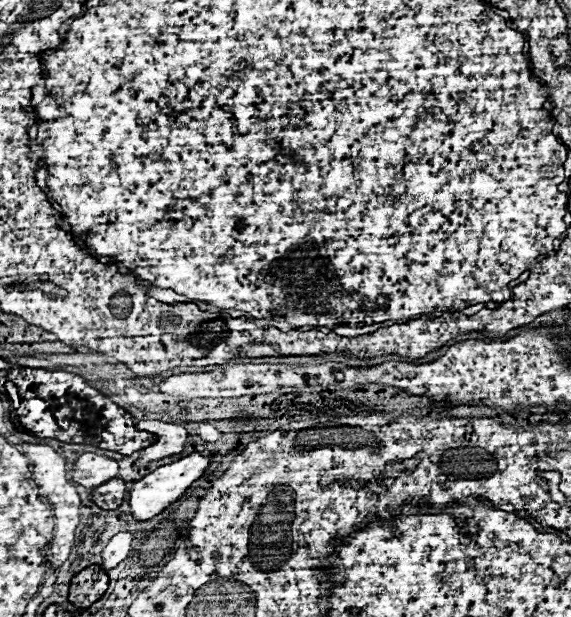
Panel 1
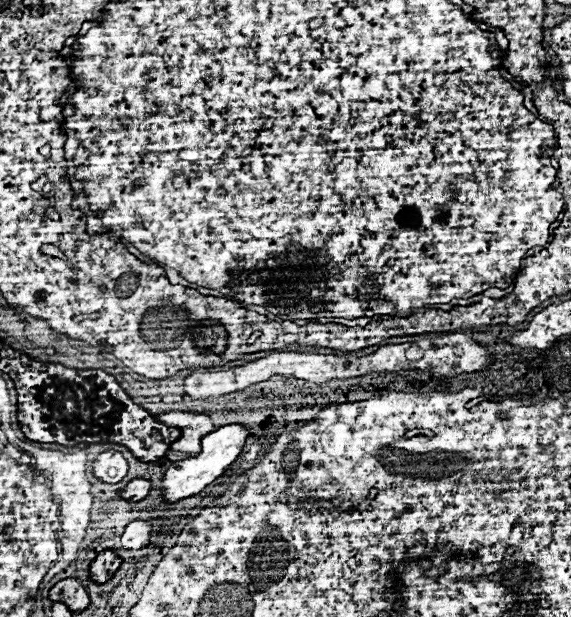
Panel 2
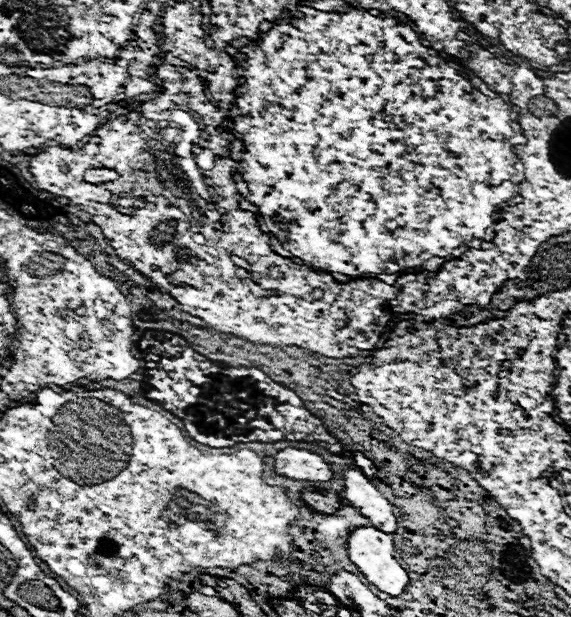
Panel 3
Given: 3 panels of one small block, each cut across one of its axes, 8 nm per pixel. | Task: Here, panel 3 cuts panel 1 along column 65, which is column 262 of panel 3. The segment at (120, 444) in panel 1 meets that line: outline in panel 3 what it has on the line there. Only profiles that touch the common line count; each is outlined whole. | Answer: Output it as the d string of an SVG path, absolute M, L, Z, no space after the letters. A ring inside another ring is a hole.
M202 354L194 356L194 360L190 360L192 356L188 356L188 370L190 370L190 380L188 384L176 384L176 388L180 388L180 392L174 390L174 384L166 384L166 388L154 388L146 390L146 392L166 392L166 404L172 404L172 414L174 414L174 406L180 404L180 420L186 426L186 432L196 440L202 442L206 446L212 448L228 448L234 446L238 442L278 442L278 440L296 440L296 442L316 442L322 448L330 450L332 454L342 454L346 450L344 444L340 444L324 426L324 422L320 418L316 418L314 414L310 414L304 406L304 402L286 386L274 382L272 378L268 378L262 370L258 368L232 368L232 366L224 366L220 362L212 362L208 358L204 358Z

